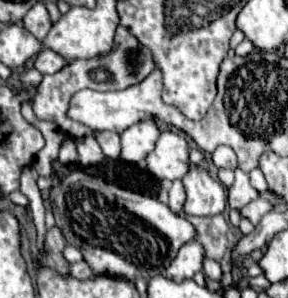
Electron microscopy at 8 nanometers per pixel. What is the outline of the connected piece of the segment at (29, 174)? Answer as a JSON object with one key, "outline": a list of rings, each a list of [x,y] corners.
{"outline":[[[26,167],[22,171],[22,177],[20,177],[20,191],[30,199],[30,209],[32,209],[32,215],[34,215],[34,223],[36,223],[36,229],[38,229],[38,247],[42,249],[42,241],[44,241],[44,235],[46,235],[46,225],[44,225],[44,203],[42,203],[42,193],[36,185],[36,179],[38,179],[38,173],[34,171],[34,167]]]}

